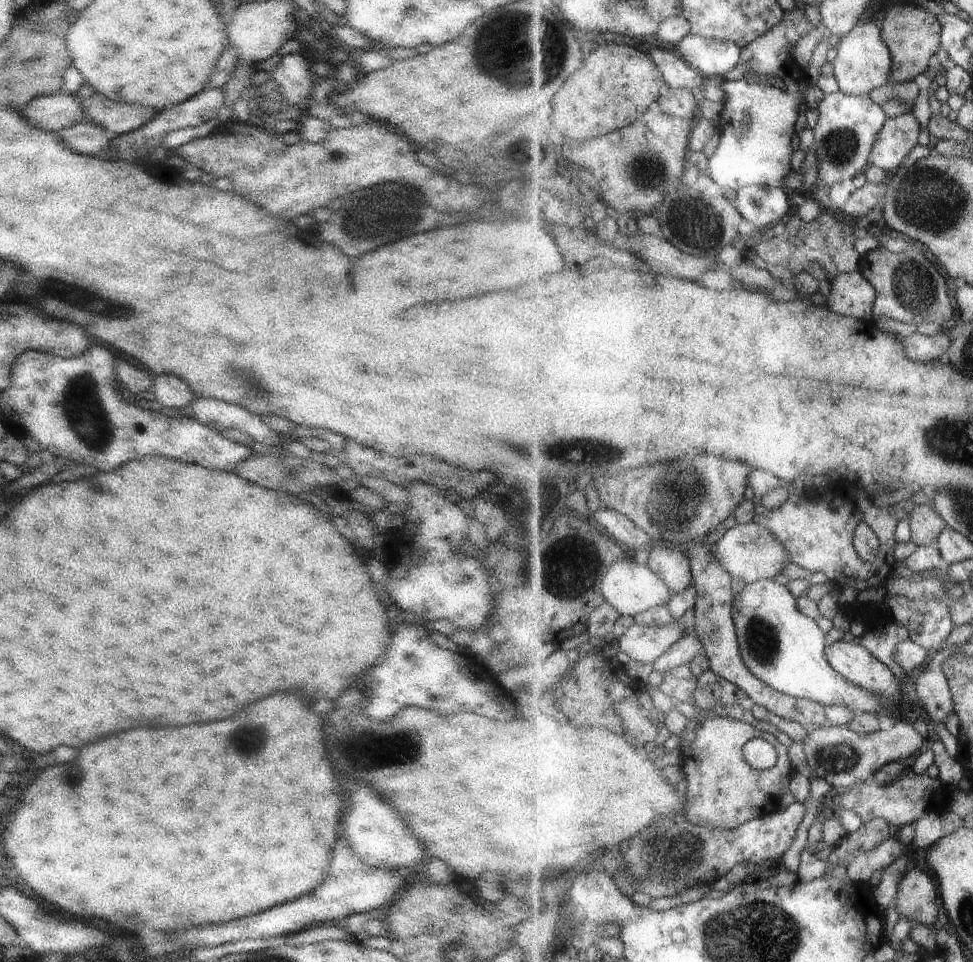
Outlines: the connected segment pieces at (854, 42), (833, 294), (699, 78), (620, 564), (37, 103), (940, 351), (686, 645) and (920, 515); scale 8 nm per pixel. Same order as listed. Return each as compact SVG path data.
M872 21L859 23L851 32L840 38L833 68L840 91L847 95L868 96L892 79L893 56L882 38L882 30Z
M859 271L841 274L831 282L829 308L837 314L871 320L874 315L877 292Z
M653 48L649 50L649 54L661 68L661 74L665 76L666 87L670 89L686 87L693 90L708 82L708 79L695 66L692 66L684 57L677 56L675 52Z
M630 557L617 560L617 563L609 568L609 574L601 582L601 593L617 613L631 617L635 617L649 608L661 604L667 605L667 602L671 602L671 598L674 598L673 593L669 592L669 588L665 586L665 582L656 576L648 565L639 564Z
M64 90L35 98L21 108L20 112L25 120L29 120L29 124L47 132L59 133L84 119L83 108L77 102L77 96Z
M945 331L934 336L925 336L915 332L909 338L905 338L903 344L909 352L909 358L913 360L939 360L947 354L951 340Z
M685 636L675 642L652 666L656 671L671 670L689 664L703 650L703 640L697 636Z
M917 505L906 520L910 526L910 540L917 546L936 545L943 530L948 528L932 506Z

